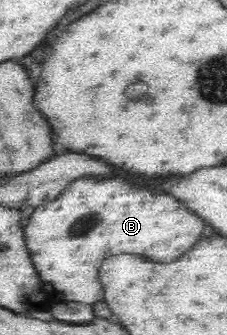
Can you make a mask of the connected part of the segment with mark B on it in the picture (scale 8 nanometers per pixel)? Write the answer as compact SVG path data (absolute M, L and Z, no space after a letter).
M82 176L82 180L70 182L58 196L58 200L40 204L34 210L26 226L26 244L46 292L56 292L58 298L68 302L72 300L94 304L104 300L104 290L98 284L96 276L102 260L108 254L128 252L146 256L154 262L170 262L192 248L192 244L202 236L202 228L202 220L198 220L198 216L194 216L190 208L182 208L182 204L178 204L174 196L166 196L162 192L146 192L146 188L130 188L126 180L94 180L94 176Z

